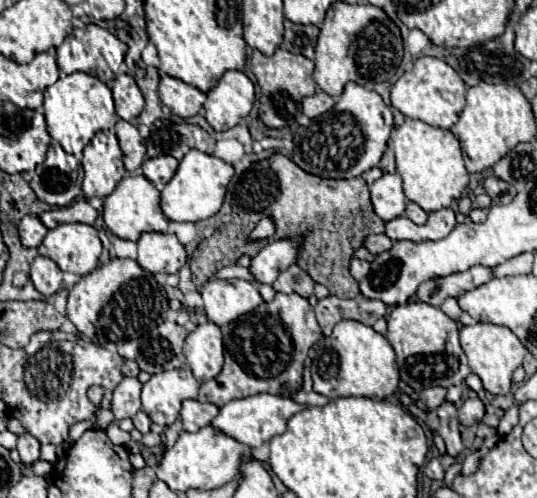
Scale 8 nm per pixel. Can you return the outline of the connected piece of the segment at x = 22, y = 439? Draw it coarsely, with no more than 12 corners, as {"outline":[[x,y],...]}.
{"outline":[[28,434],[18,436],[24,464],[40,458],[40,442]]}

